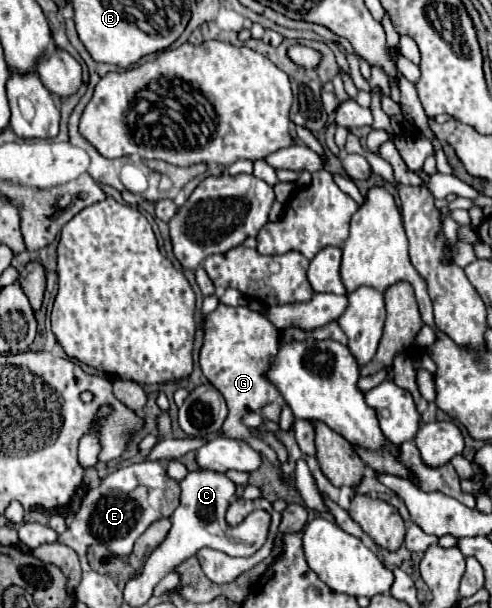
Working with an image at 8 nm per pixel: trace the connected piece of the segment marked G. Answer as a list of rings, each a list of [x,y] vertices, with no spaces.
[[[220,302],[213,312],[205,316],[203,346],[199,352],[203,376],[223,394],[229,408],[229,416],[223,424],[223,434],[227,438],[249,442],[257,452],[265,454],[275,468],[279,466],[275,452],[261,440],[251,438],[249,428],[243,424],[243,416],[247,412],[261,410],[265,404],[279,398],[277,386],[273,386],[273,382],[265,378],[265,370],[269,370],[269,362],[273,362],[273,354],[277,354],[279,338],[279,328],[275,328],[265,318],[265,314],[253,312],[247,306],[231,307]]]

